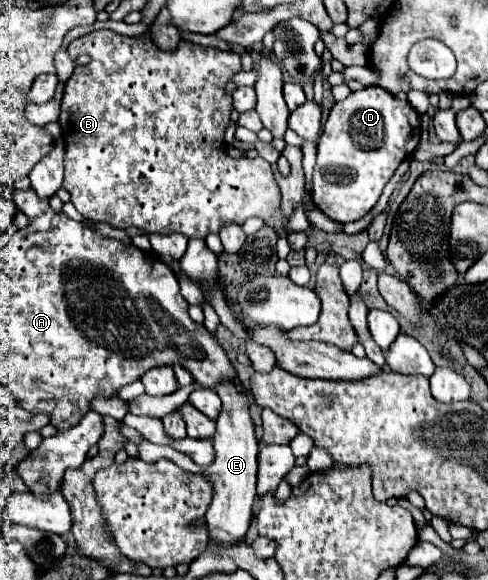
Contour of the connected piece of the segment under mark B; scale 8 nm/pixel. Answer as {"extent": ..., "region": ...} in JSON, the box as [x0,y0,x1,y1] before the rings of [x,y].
{"extent":[59,29,281,239],"region":[[[99,29],[91,31],[75,41],[69,43],[69,53],[89,53],[91,61],[87,65],[75,65],[73,75],[65,83],[65,93],[61,99],[61,113],[59,113],[59,125],[61,133],[65,139],[65,179],[63,187],[71,195],[71,203],[79,213],[83,213],[87,219],[99,221],[99,223],[109,223],[111,227],[127,229],[127,227],[137,227],[145,233],[159,233],[159,235],[171,235],[171,233],[183,233],[185,237],[199,237],[205,239],[209,233],[219,233],[223,225],[227,223],[237,223],[243,225],[249,217],[261,217],[269,219],[273,213],[279,211],[281,205],[281,191],[279,185],[273,177],[271,165],[263,161],[261,157],[257,159],[233,159],[227,155],[227,147],[223,141],[225,129],[229,127],[231,121],[231,95],[227,95],[225,85],[229,79],[241,71],[241,57],[231,53],[231,51],[221,51],[215,47],[203,47],[195,45],[191,41],[181,39],[177,49],[173,51],[161,51],[151,35],[135,35],[135,37],[125,37],[121,33],[109,31],[109,29]]]}

